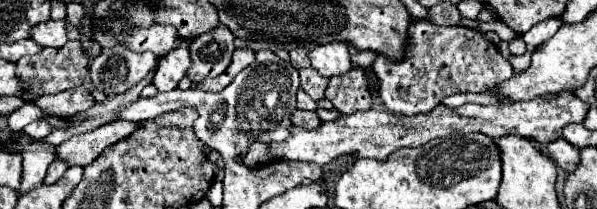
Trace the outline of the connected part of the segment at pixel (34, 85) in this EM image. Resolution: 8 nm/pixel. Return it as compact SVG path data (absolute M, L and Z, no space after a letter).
M69 41L67 47L61 47L61 49L45 47L37 55L27 55L27 57L19 59L17 71L19 71L19 79L23 79L23 83L27 83L27 91L21 97L31 103L41 95L61 93L61 91L83 85L85 75L89 71L89 55L85 53L85 49L83 49L83 45L79 41Z

